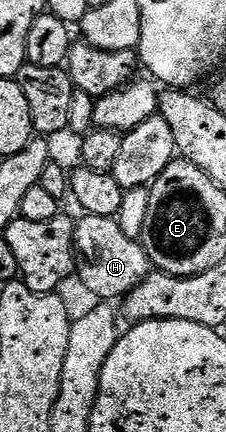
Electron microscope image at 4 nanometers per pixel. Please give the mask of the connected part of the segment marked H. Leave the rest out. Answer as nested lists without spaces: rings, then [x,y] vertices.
[[[84,215],[76,221],[76,260],[78,281],[85,285],[96,299],[123,299],[142,279],[153,272],[148,253],[139,240],[122,231],[116,217]]]

